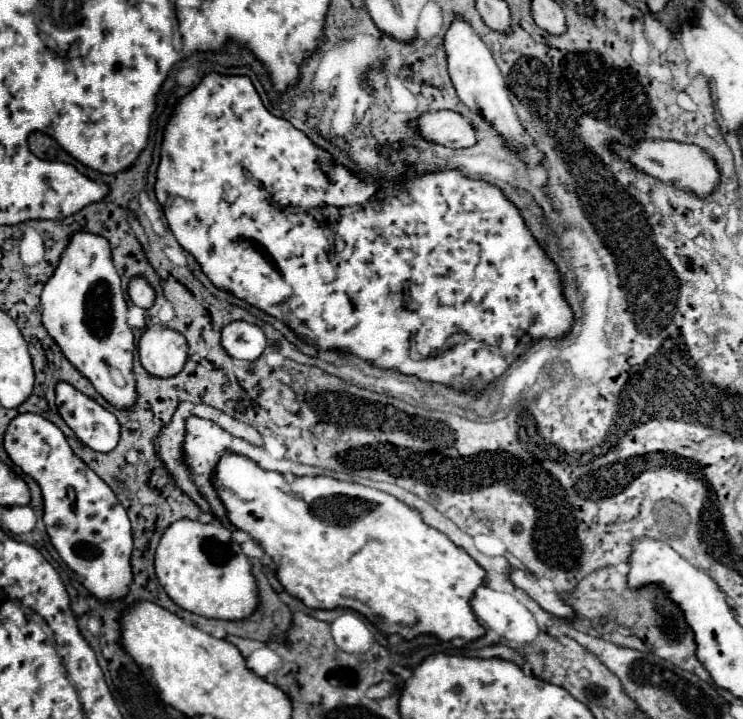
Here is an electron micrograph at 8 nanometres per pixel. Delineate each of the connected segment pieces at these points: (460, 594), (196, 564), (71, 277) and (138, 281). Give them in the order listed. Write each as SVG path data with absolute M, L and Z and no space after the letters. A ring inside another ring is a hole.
M225 452L217 466L215 466L215 476L213 476L213 486L217 490L217 496L221 498L225 510L227 510L227 518L229 522L247 532L255 542L261 544L263 552L277 564L275 568L275 576L281 582L281 586L295 598L299 598L307 608L323 608L323 610L331 610L331 608L351 608L355 612L361 612L363 616L367 616L369 622L373 622L377 626L379 632L383 634L399 634L403 638L415 638L417 634L435 634L441 640L451 640L451 638L463 638L463 640L477 640L485 634L483 626L477 622L477 618L473 616L473 610L469 608L469 600L475 594L475 588L479 588L481 584L485 584L485 572L481 572L481 566L461 548L457 548L443 532L437 532L435 528L429 528L417 510L409 508L407 504L401 504L395 496L389 496L387 492L375 490L375 488L367 488L363 484L357 482L341 482L329 476L301 476L301 480L295 480L297 484L301 482L301 494L297 494L293 490L293 484L285 480L283 474L279 472L271 472L271 470L263 470L255 460L235 454L235 452Z
M195 520L173 522L155 552L155 572L169 598L181 608L219 620L241 620L253 608L253 574L241 546L231 540L231 532L221 524L199 524Z
M73 232L61 260L41 292L43 324L67 360L91 380L115 408L129 408L137 396L133 380L135 338L127 326L127 302L111 260L109 240L91 232Z
M135 276L135 278L129 280L127 294L133 300L133 304L143 308L143 310L151 308L153 302L155 302L155 290L153 290L153 286L143 276Z

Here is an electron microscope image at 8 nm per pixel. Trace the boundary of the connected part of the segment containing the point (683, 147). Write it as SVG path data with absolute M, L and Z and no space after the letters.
M643 140L641 144L637 144L637 148L631 148L627 152L627 156L633 164L637 164L637 168L641 168L641 172L651 174L657 180L669 182L669 184L677 186L679 190L691 192L699 198L707 198L719 186L719 176L721 176L719 166L703 148L693 146L693 144L681 144L681 142L671 142L671 140L669 142L665 142L665 140Z

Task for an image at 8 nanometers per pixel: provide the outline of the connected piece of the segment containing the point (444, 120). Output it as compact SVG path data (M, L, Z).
M449 110L425 112L411 120L409 126L417 128L427 142L437 142L447 148L467 148L477 142L471 124L463 116L457 116L457 112Z

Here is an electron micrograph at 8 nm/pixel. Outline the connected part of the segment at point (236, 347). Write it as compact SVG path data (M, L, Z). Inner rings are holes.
M231 322L223 328L223 348L237 360L257 360L265 350L265 332L257 324Z

